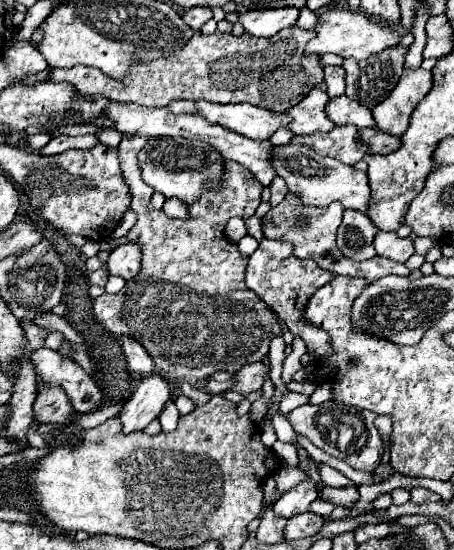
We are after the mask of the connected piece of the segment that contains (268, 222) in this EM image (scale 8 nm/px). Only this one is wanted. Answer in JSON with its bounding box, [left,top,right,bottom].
[260,192,408,280]

